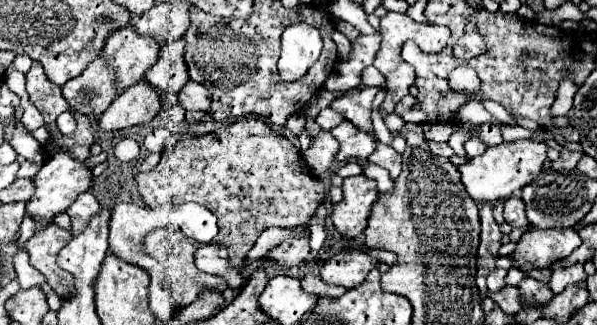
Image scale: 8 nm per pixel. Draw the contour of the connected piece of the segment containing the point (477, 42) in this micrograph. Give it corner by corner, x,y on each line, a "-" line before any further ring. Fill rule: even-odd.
468,23
464,29
464,35
460,37
460,47
452,47
452,55
458,59
472,59
486,51
486,41
478,31
476,23

